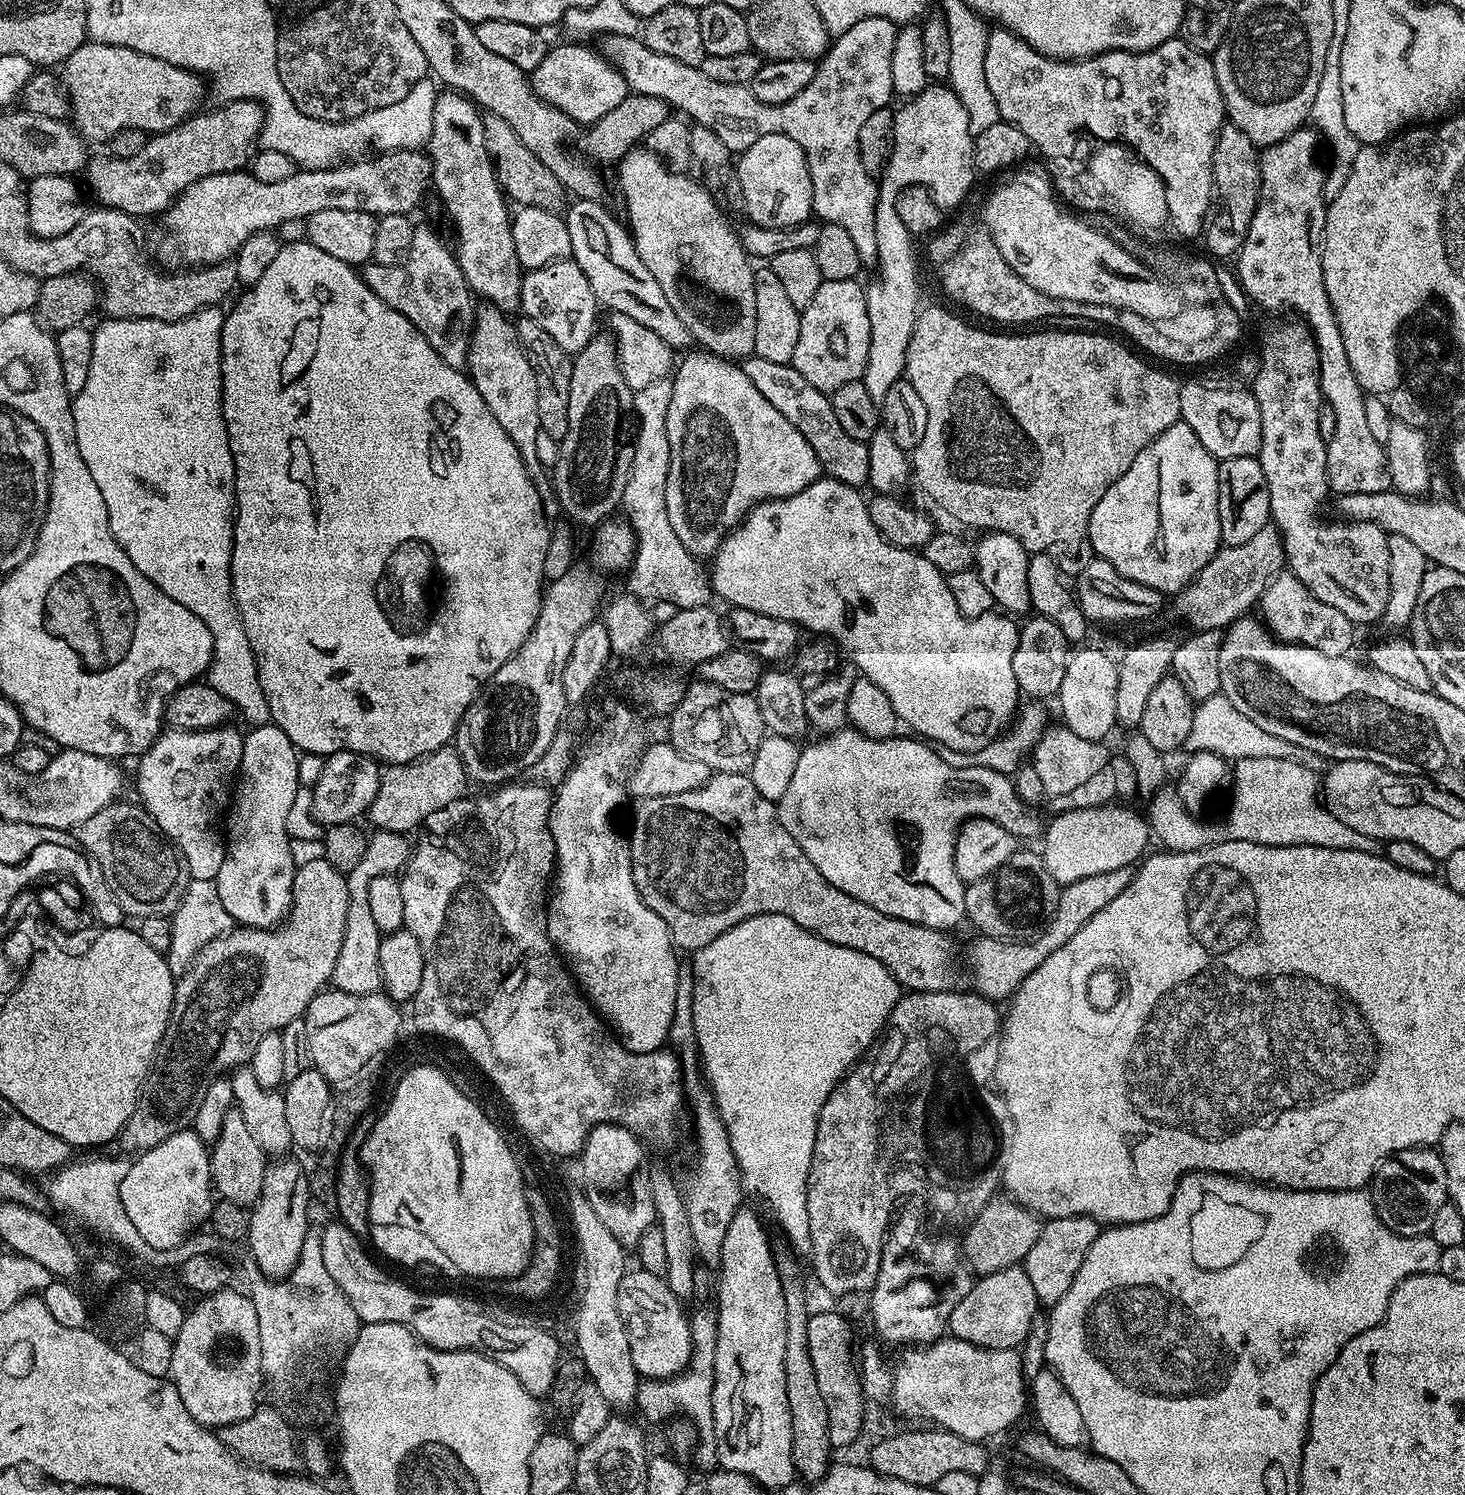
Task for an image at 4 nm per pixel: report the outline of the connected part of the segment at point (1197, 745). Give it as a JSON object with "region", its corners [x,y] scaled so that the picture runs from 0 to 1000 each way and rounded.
{"region":[[[834,464],[827,466],[826,468],[818,469],[816,472],[814,477],[812,500],[814,503],[828,503],[839,510],[851,507],[878,507],[898,514],[900,514],[902,511],[902,506],[861,488],[861,486],[859,486],[859,483],[853,483],[851,478],[845,478],[842,470],[840,470],[840,467]]]}

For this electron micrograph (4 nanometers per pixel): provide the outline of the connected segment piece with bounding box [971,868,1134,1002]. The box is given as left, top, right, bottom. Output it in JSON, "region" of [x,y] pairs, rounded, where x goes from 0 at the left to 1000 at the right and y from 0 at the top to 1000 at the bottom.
{"region":[[[773,581],[758,582],[756,585],[747,585],[745,587],[737,587],[736,590],[726,592],[724,595],[722,606],[719,609],[718,615],[704,630],[691,630],[689,629],[679,629],[675,626],[667,625],[663,631],[663,658],[663,660],[670,666],[678,670],[687,670],[693,664],[700,654],[706,652],[719,635],[725,635],[752,606],[758,606],[769,593],[771,593],[774,583]]]}

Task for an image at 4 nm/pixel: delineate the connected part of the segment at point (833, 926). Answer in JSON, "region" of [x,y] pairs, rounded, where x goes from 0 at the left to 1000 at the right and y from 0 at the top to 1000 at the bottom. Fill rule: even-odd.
{"region":[[[489,516],[484,519],[483,522],[476,528],[468,528],[466,531],[457,531],[452,534],[435,534],[433,538],[434,541],[431,543],[431,559],[430,557],[433,590],[437,599],[441,603],[441,606],[444,606],[444,609],[446,609],[446,611],[449,611],[449,614],[452,614],[452,617],[455,617],[459,625],[459,631],[462,635],[470,638],[474,638],[477,634],[481,634],[485,630],[487,630],[487,627],[496,625],[496,622],[504,619],[504,617],[506,617],[509,614],[517,611],[534,611],[537,614],[545,617],[545,619],[547,619],[551,623],[555,623],[556,626],[564,630],[569,630],[580,637],[590,637],[593,642],[602,643],[602,646],[605,646],[605,649],[608,649],[610,656],[614,658],[615,662],[640,664],[649,664],[655,659],[653,658],[655,656],[655,652],[653,651],[653,631],[647,627],[649,625],[640,621],[633,621],[629,618],[618,617],[616,614],[602,611],[602,609],[597,609],[597,606],[591,606],[591,603],[586,603],[586,601],[580,601],[580,598],[572,595],[572,593],[567,593],[567,590],[564,590],[564,587],[561,587],[561,585],[558,585],[556,577],[553,577],[553,574],[550,574],[547,566],[545,566],[545,563],[542,561],[539,561],[537,555],[532,552],[530,547],[530,538],[518,532],[517,528],[515,527],[515,524],[511,518]]]}

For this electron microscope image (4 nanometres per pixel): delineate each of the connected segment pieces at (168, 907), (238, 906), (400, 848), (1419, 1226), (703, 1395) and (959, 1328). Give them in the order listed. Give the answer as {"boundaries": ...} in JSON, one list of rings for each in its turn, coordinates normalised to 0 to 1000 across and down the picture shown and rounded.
{"boundaries":[[[[80,536],[67,542],[67,544],[64,544],[64,547],[59,547],[59,550],[55,552],[53,561],[55,565],[67,577],[67,579],[72,587],[72,593],[75,593],[75,595],[78,595],[78,601],[81,601],[81,606],[83,606],[85,613],[111,613],[115,614],[118,612],[128,597],[130,589],[128,580],[124,571],[106,553],[102,544],[99,543],[98,540],[91,538]]],[[[175,484],[170,490],[172,490],[167,492],[164,516],[160,522],[157,540],[154,543],[154,569],[152,582],[149,582],[147,591],[154,611],[158,613],[162,619],[168,621],[188,621],[199,608],[199,591],[203,579],[198,571],[195,544],[198,544],[198,539],[201,539],[201,534],[205,526],[203,520],[205,506],[202,498],[198,496],[198,494],[195,494],[189,484]]],[[[255,556],[251,560],[250,572],[242,582],[236,584],[238,587],[238,605],[236,606],[236,625],[233,627],[233,635],[228,643],[228,652],[226,658],[233,664],[239,665],[253,665],[261,661],[258,633],[261,624],[253,611],[253,590],[257,586],[270,585],[275,581],[280,572],[279,560],[272,557]]],[[[980,767],[960,768],[942,778],[935,793],[937,803],[942,817],[955,827],[973,827],[979,820],[979,812],[989,805],[986,775]]],[[[487,873],[481,874],[470,881],[472,887],[472,911],[464,920],[455,923],[438,924],[434,931],[434,939],[440,944],[446,944],[448,947],[456,947],[458,944],[468,948],[474,953],[476,959],[476,971],[474,977],[485,983],[489,979],[489,960],[487,959],[487,948],[486,948],[486,931],[487,905],[489,902],[489,878]]],[[[698,847],[687,848],[668,854],[664,858],[662,866],[651,874],[647,891],[657,898],[662,898],[666,902],[696,902],[702,894],[703,884],[708,879],[709,870],[703,855],[700,855],[700,849]]]]}

